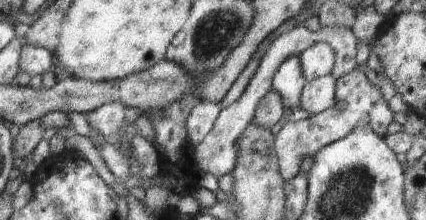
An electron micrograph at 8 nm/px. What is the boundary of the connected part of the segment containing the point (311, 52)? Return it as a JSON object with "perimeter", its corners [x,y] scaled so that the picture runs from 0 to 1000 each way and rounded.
{"perimeter":[[[742,191],[707,236],[704,295],[718,368],[779,332],[784,305],[784,223],[777,205],[761,191]]]}

